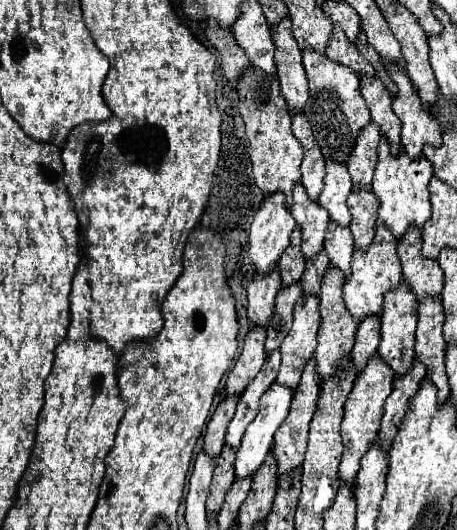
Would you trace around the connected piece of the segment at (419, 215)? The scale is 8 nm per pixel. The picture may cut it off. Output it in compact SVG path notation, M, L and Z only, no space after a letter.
M385 138L379 142L379 160L373 176L373 194L379 200L379 210L377 210L377 222L375 226L385 226L391 230L391 234L399 240L411 226L417 226L423 230L427 218L431 216L431 202L429 202L429 180L433 178L433 166L419 156L417 160L407 158L405 152L399 156L391 156L389 144Z

